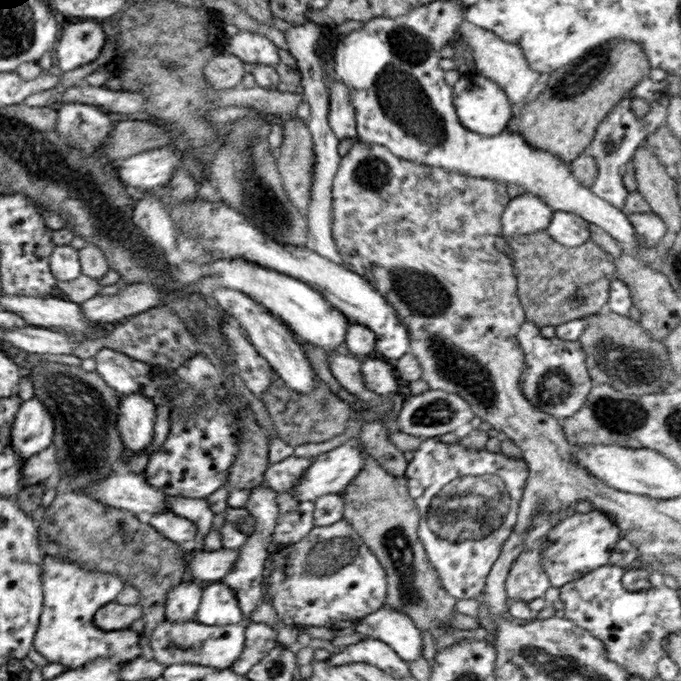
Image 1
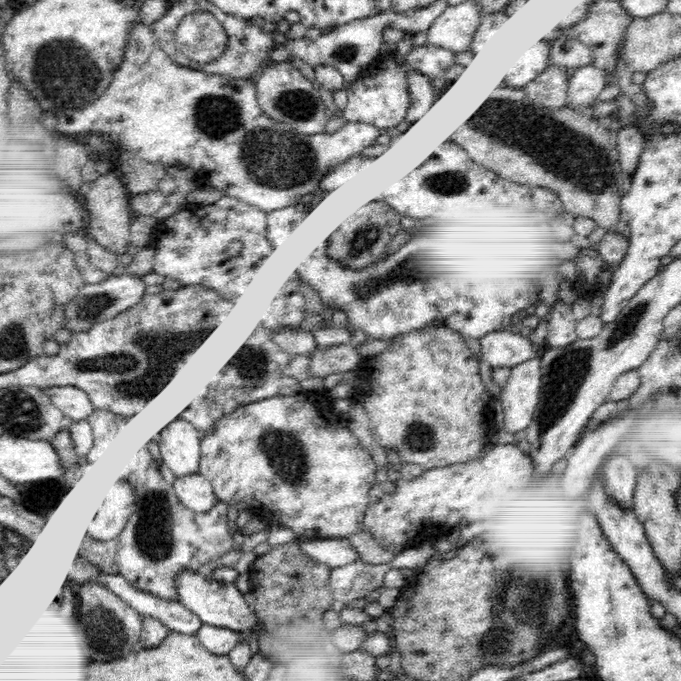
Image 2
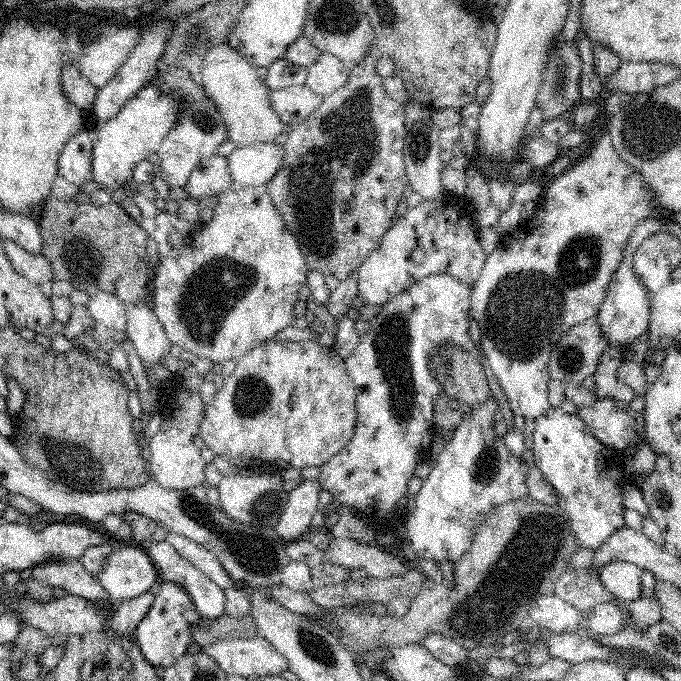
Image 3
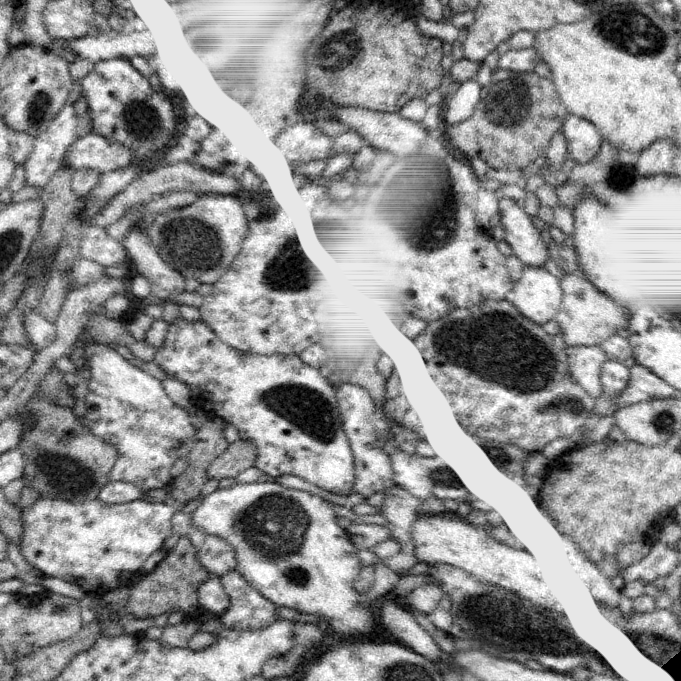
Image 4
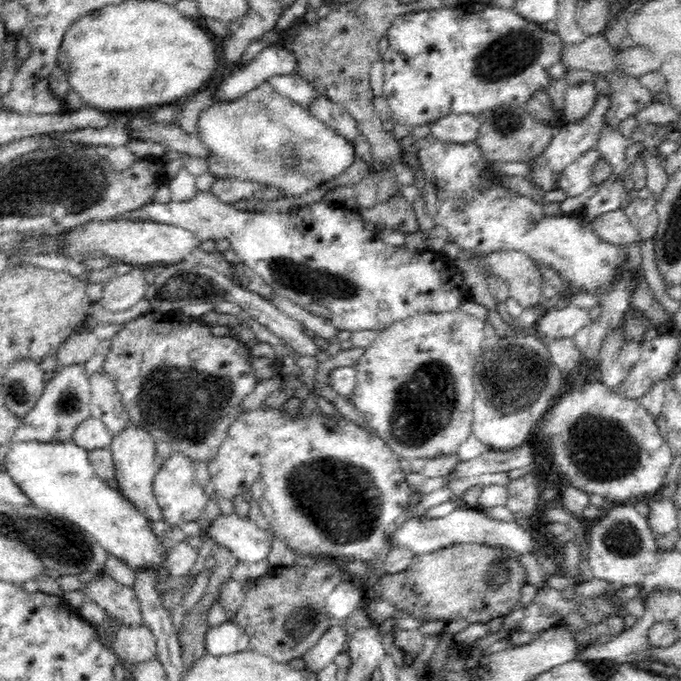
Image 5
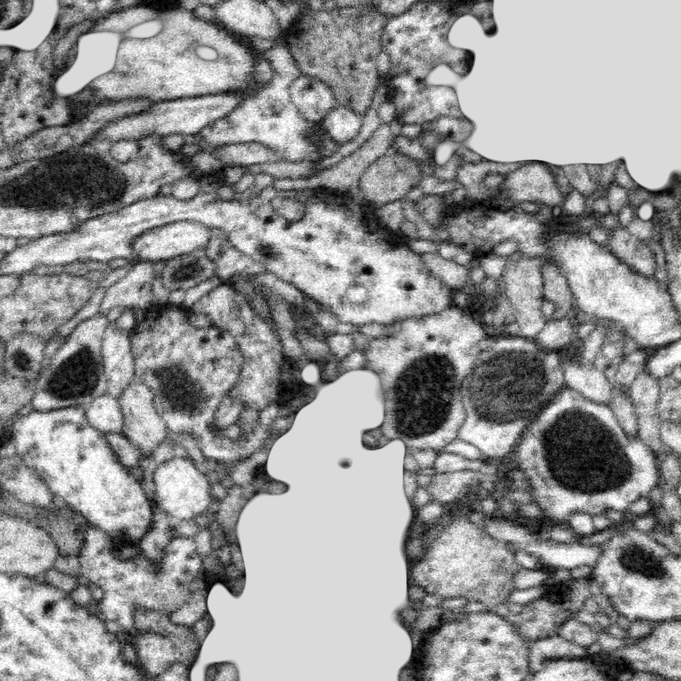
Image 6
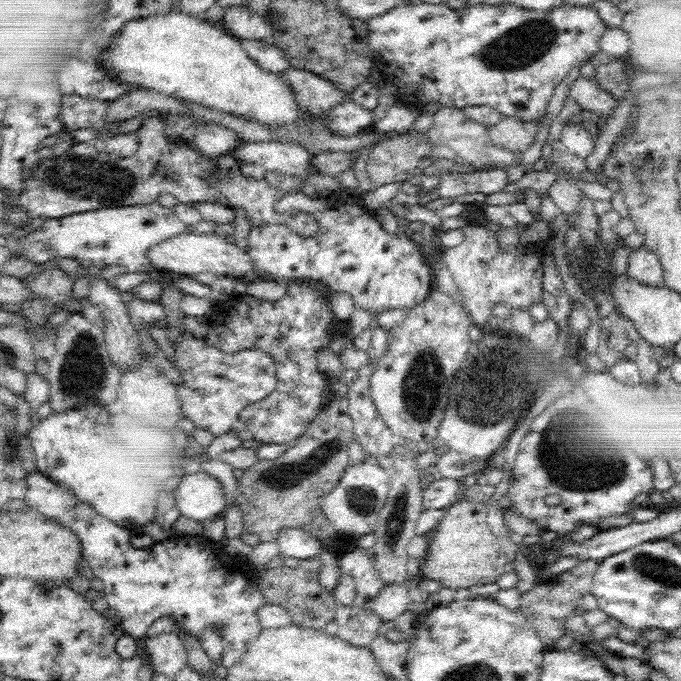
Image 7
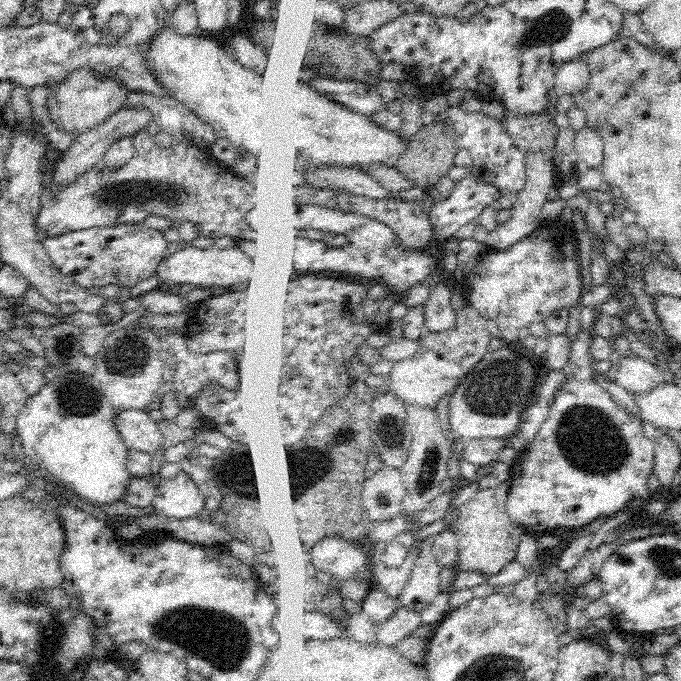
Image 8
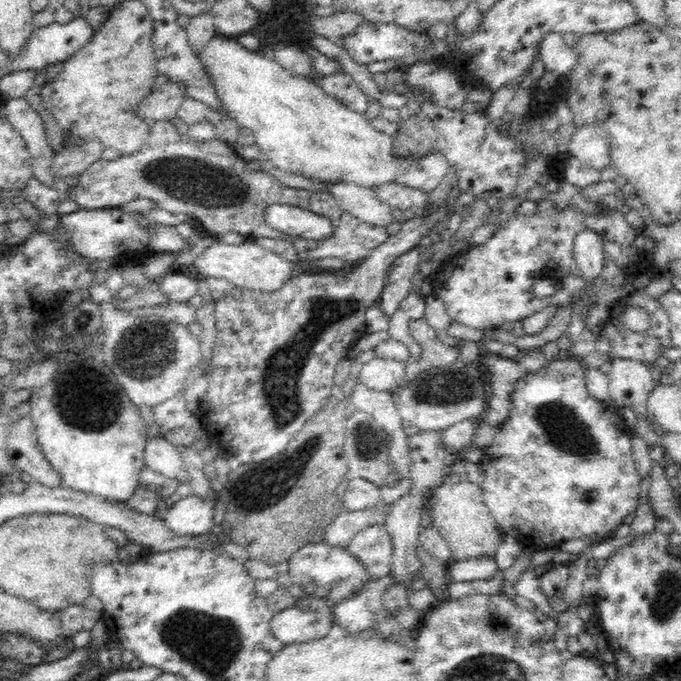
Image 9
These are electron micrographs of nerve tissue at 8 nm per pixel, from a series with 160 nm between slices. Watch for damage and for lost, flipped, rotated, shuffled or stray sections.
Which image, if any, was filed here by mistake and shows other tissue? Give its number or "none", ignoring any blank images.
1

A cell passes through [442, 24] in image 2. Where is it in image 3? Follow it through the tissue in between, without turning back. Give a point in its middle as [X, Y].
[630, 545]

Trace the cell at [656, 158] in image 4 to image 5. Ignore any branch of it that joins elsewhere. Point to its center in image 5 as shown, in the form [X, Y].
[152, 679]

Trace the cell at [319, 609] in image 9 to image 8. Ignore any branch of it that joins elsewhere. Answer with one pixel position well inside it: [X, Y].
[311, 626]

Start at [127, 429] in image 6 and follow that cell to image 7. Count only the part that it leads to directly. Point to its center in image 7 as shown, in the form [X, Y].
[148, 394]

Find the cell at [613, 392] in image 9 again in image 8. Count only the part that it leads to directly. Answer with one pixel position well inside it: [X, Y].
[637, 376]

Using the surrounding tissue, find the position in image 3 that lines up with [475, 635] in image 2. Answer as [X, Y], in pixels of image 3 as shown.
[44, 420]

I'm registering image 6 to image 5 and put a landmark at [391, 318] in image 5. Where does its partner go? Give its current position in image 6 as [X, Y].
[385, 314]

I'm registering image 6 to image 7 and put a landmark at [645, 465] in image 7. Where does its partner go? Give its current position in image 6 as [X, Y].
[638, 464]

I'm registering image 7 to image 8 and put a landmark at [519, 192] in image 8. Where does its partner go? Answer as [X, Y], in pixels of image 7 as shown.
[502, 184]

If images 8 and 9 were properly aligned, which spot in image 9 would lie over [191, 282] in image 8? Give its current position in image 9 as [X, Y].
[204, 272]

